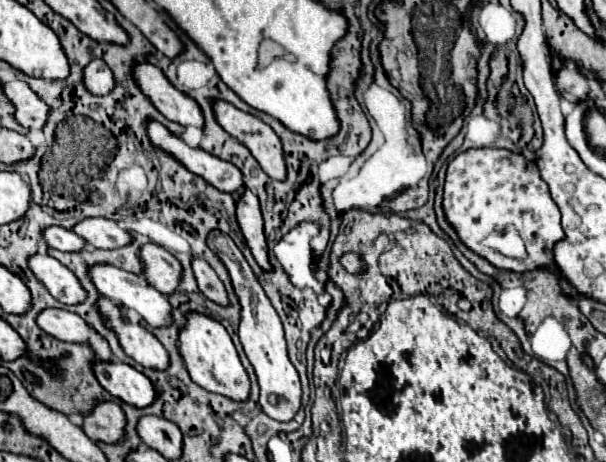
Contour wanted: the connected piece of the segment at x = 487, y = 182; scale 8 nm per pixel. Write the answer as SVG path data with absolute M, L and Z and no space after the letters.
M468 149L456 155L446 171L444 185L444 213L450 225L456 229L458 237L478 255L488 259L498 269L508 269L514 273L532 271L540 265L550 265L554 259L552 249L558 239L562 239L560 211L550 197L550 191L542 177L538 175L536 163L524 159L520 153L506 149Z

